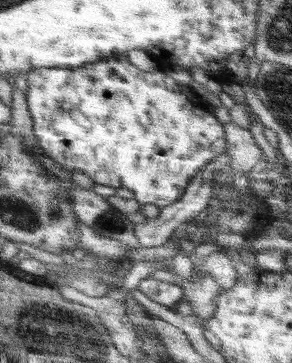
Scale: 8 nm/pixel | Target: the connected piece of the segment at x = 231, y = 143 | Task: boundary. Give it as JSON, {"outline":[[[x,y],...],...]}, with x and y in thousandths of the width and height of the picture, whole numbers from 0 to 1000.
{"outline":[[[798,336],[764,342],[764,353],[781,421],[788,424],[788,463],[812,466],[825,477],[860,471],[901,427],[873,397],[866,372],[849,355],[818,350]]]}

